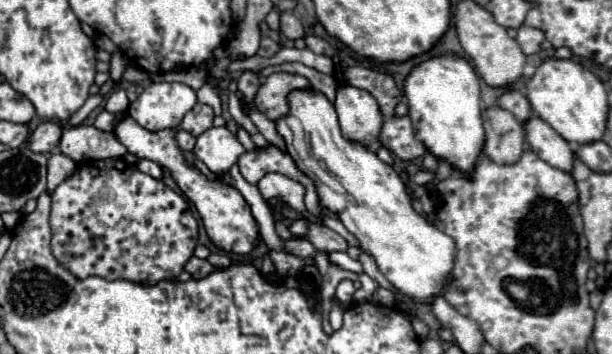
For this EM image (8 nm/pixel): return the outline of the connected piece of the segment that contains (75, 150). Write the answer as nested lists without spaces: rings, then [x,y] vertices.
[[[94,126],[64,128],[58,150],[72,158],[74,162],[88,160],[108,160],[124,156],[124,146],[112,136],[112,132],[102,132]]]

